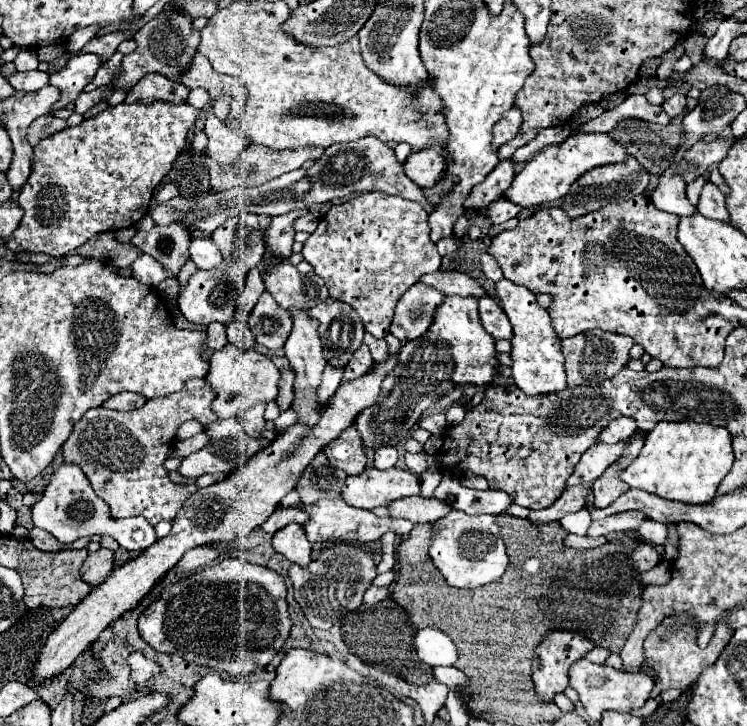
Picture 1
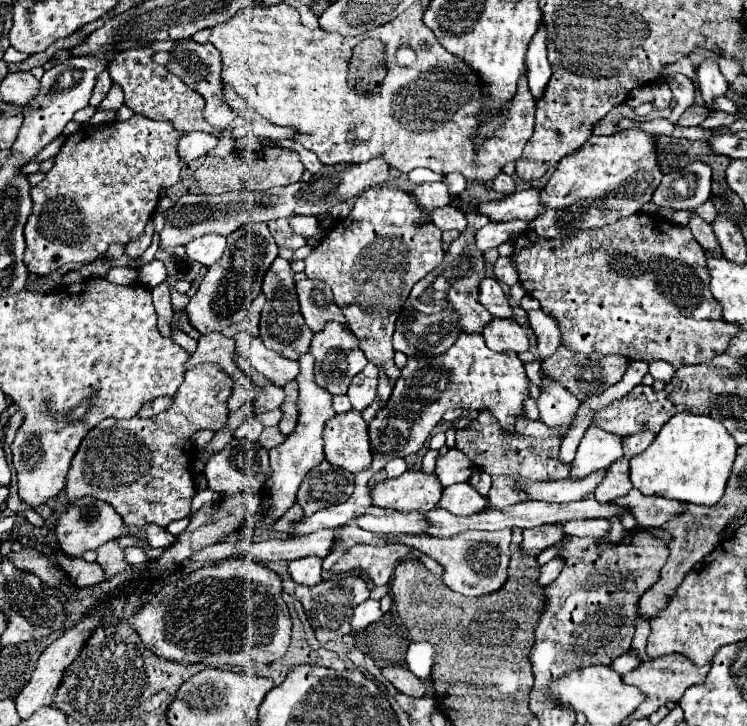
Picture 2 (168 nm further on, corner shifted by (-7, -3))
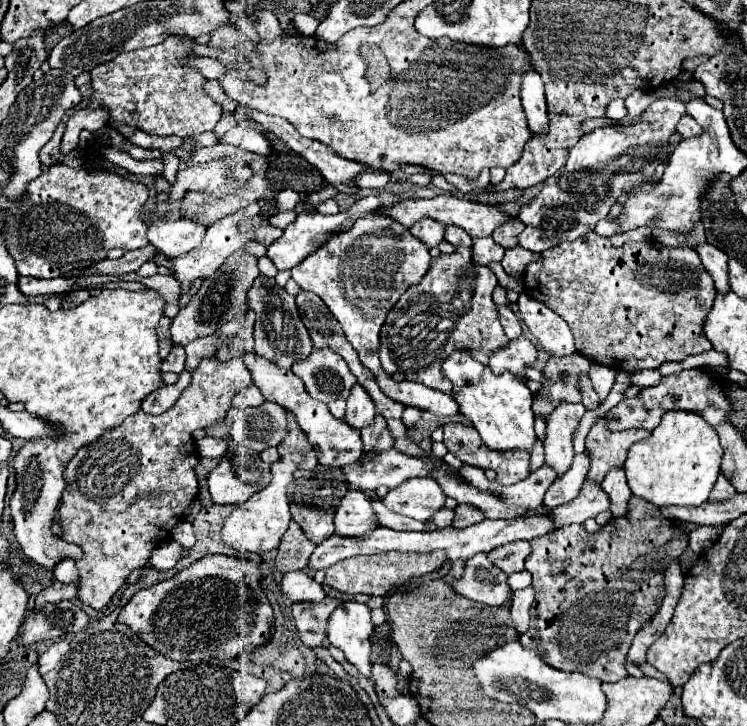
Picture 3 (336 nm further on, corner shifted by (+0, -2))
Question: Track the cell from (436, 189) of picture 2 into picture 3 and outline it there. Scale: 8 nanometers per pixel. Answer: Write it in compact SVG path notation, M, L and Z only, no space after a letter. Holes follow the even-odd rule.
M425 218L423 222L419 222L419 226L413 226L409 232L417 240L421 240L427 248L439 246L439 242L445 240L445 226L439 226L439 222L431 222L429 218Z

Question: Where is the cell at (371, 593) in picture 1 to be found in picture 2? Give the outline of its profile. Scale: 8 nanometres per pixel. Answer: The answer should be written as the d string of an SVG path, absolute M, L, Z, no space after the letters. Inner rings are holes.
M366 599L358 607L354 607L354 617L352 617L352 631L362 631L370 623L376 623L382 617L380 611L380 601L376 599Z

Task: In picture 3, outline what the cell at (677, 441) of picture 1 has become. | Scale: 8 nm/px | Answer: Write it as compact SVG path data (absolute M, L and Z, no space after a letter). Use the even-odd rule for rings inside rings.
M673 410L663 414L661 424L647 440L631 446L623 470L631 492L655 506L701 506L717 482L721 456L717 432L699 414Z

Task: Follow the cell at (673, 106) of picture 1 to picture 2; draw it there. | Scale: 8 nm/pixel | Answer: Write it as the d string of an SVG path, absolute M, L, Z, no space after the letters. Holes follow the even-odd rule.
M692 105L692 107L688 107L682 115L680 115L680 119L678 119L678 125L682 125L682 127L692 127L692 125L700 125L706 117L710 115L710 111L706 109L706 107L700 107L700 105Z

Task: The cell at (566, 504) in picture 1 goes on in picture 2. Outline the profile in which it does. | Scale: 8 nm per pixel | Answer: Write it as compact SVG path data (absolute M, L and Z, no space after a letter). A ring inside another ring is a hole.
M540 525L540 527L530 527L524 531L522 539L522 549L526 555L540 555L548 545L554 545L564 537L562 527L554 525Z

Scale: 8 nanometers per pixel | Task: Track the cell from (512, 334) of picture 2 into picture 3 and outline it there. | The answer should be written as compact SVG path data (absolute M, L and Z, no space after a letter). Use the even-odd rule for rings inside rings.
M525 336L517 338L515 342L507 344L507 350L499 350L499 354L491 356L489 368L493 374L503 374L503 372L511 372L517 376L519 382L527 382L525 378L525 370L529 366L533 366L533 362L537 360L537 350L531 344L531 340L527 340Z

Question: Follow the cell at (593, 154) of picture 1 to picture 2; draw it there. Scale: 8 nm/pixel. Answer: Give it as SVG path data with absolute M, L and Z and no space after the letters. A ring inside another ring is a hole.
M528 187L522 191L516 191L512 195L506 195L502 199L482 203L478 207L474 205L458 205L462 211L482 211L492 221L510 221L510 219L522 219L522 221L534 221L542 211L546 211L546 205L540 201L542 189Z

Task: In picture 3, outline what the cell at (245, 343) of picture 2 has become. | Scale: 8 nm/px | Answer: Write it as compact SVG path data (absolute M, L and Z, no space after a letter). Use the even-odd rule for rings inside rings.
M245 354L243 360L245 360L247 368L251 370L253 382L261 390L261 394L267 400L277 402L279 406L283 406L285 410L289 410L289 412L295 414L299 428L307 434L311 446L317 452L319 464L341 468L341 466L357 462L361 458L361 454L363 454L363 442L361 442L359 432L353 430L351 426L347 426L345 420L337 420L335 416L331 416L329 410L327 410L327 404L313 400L307 394L307 390L303 386L303 380L299 376L295 376L291 370L285 370L285 368L279 368L279 366L271 364L269 360L265 360L265 358L257 356L257 354Z

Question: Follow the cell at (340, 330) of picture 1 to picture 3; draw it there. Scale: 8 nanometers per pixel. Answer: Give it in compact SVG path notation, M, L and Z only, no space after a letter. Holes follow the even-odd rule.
M313 350L313 354L297 362L293 372L305 382L311 398L319 402L347 400L357 378L351 374L347 362L333 350Z

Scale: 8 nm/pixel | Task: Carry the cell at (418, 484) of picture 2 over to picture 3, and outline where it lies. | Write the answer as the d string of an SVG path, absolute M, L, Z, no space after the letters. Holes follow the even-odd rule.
M425 476L425 478L411 478L397 488L389 490L389 494L381 500L389 510L427 522L433 512L445 506L445 494L441 486Z

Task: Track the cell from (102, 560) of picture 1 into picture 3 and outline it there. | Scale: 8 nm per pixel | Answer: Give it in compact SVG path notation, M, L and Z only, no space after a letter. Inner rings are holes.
M53 582L45 592L41 592L35 598L35 610L43 610L47 604L59 604L61 600L75 600L77 598L77 588L67 586L61 582Z

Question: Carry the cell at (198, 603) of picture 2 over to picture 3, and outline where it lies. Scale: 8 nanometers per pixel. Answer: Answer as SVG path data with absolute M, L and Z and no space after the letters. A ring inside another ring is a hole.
M211 554L189 568L177 572L173 578L163 580L147 590L139 590L119 612L117 618L121 624L127 624L143 642L155 648L159 654L169 656L171 660L211 660L219 658L225 662L235 660L243 650L253 650L263 646L271 634L273 610L267 602L267 596L259 584L259 568L251 562L239 558Z

